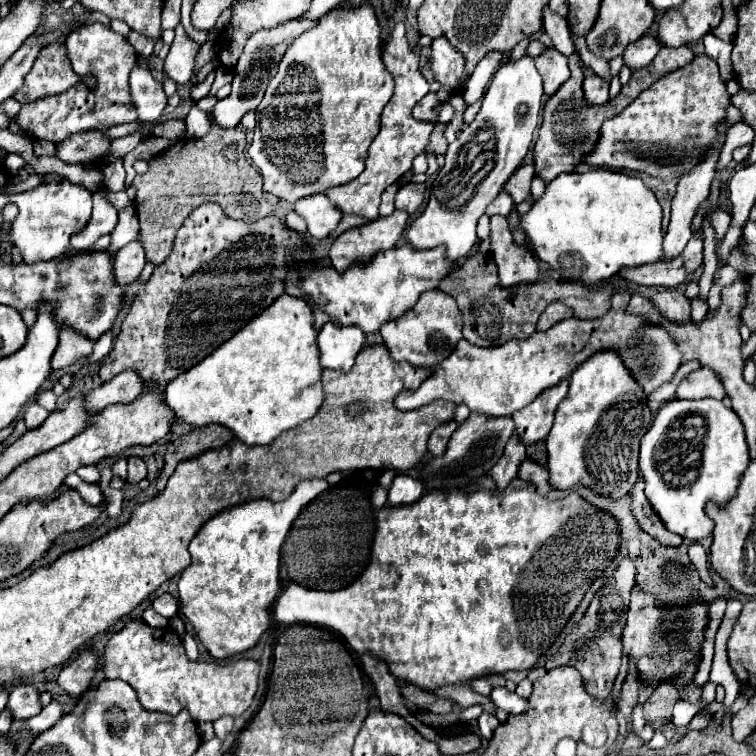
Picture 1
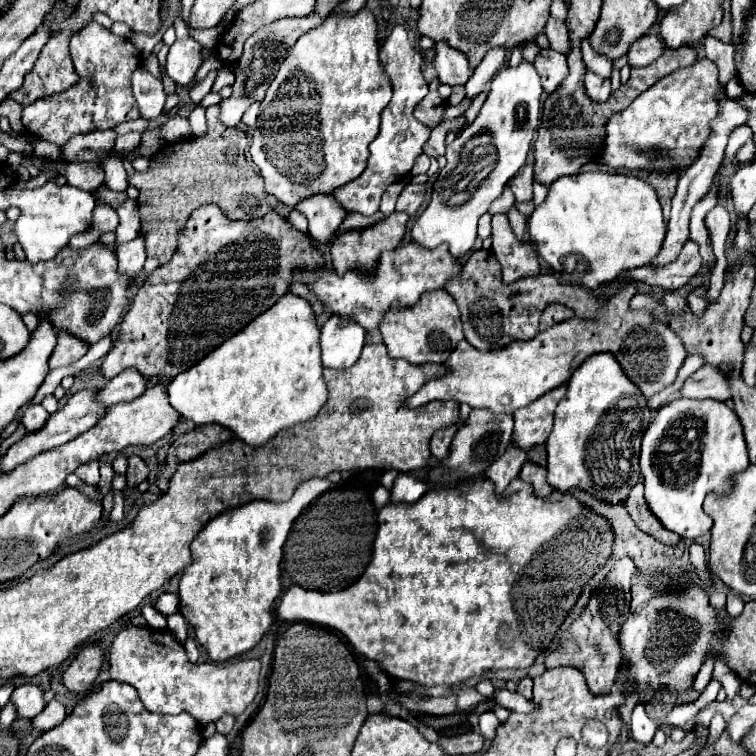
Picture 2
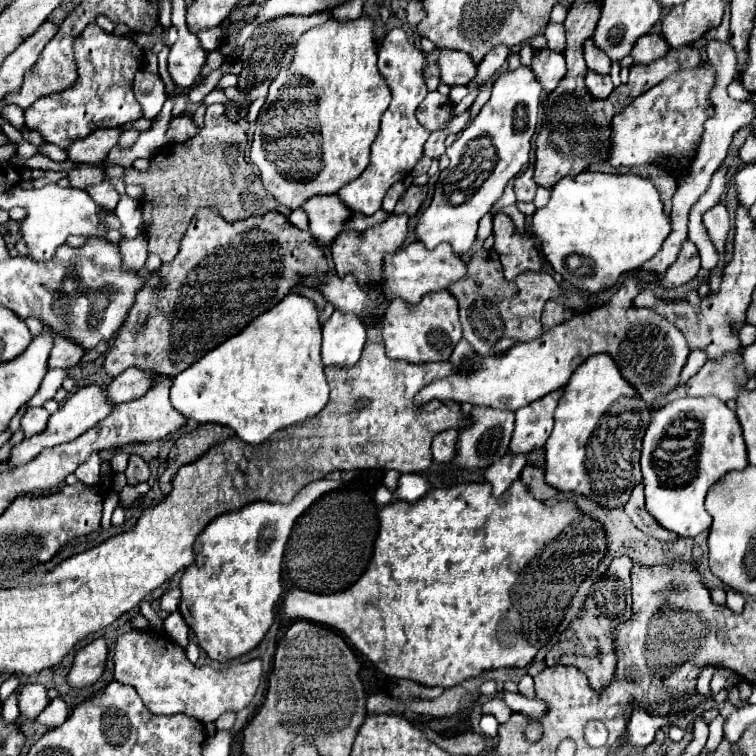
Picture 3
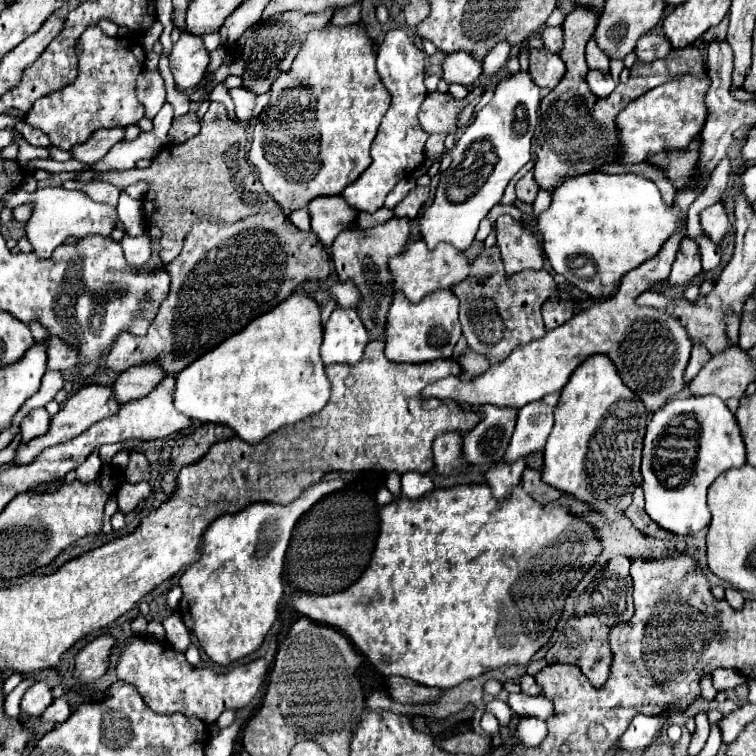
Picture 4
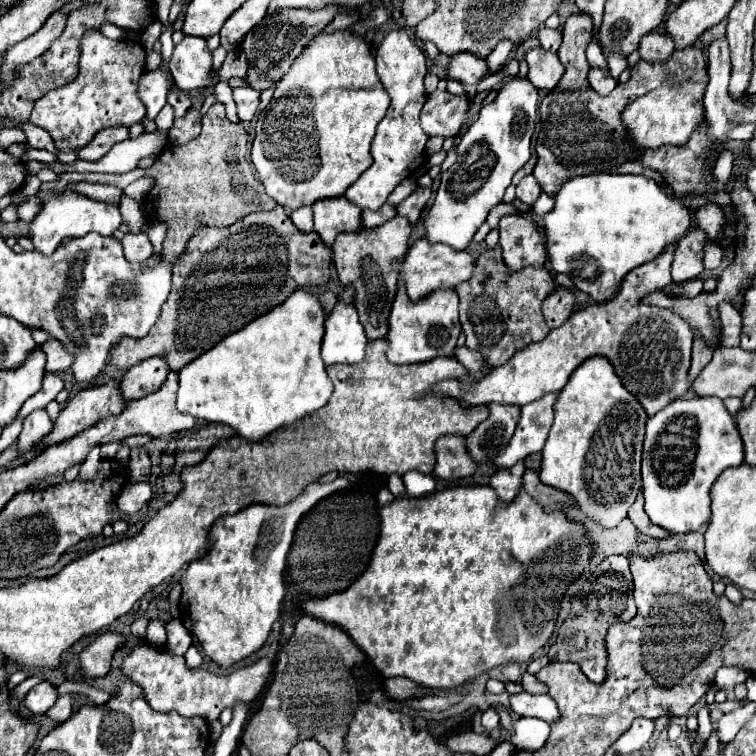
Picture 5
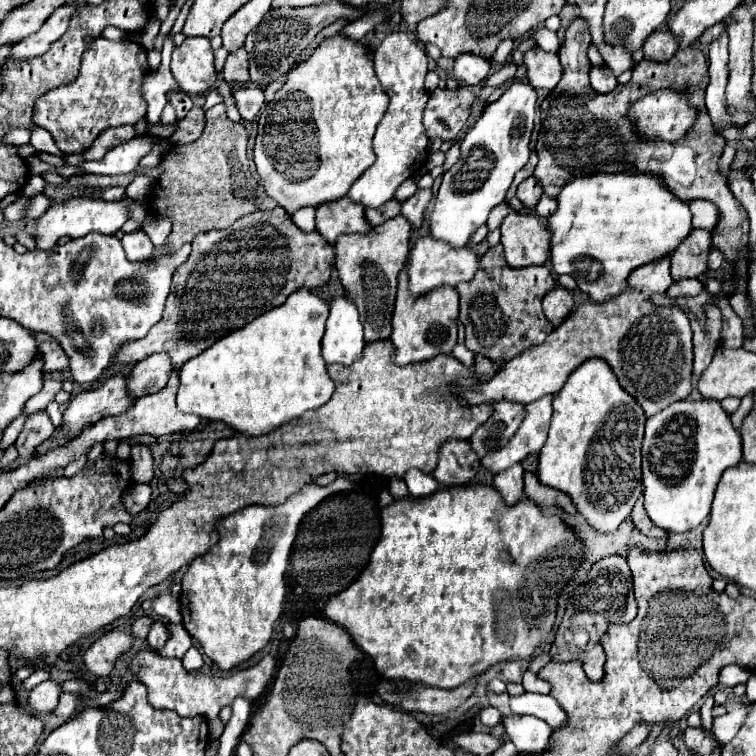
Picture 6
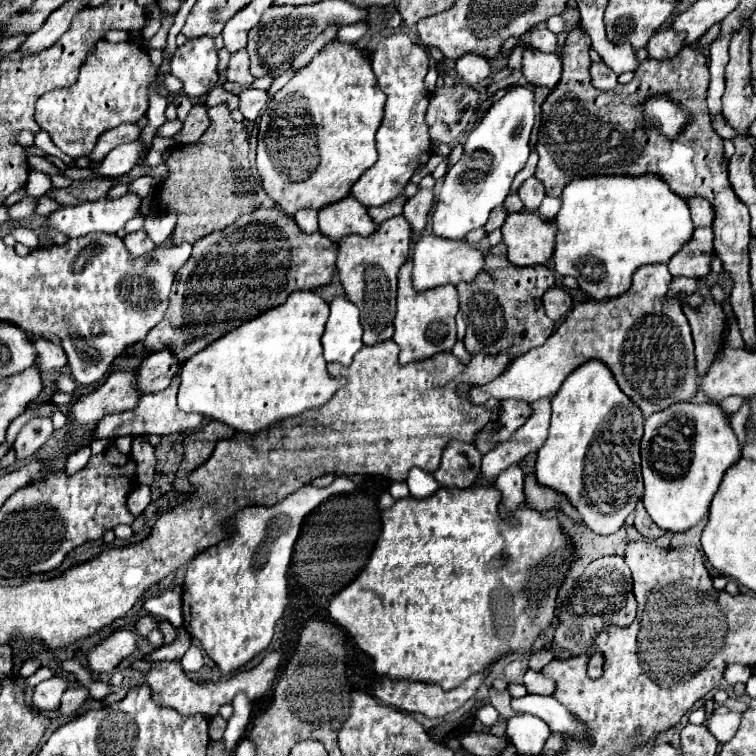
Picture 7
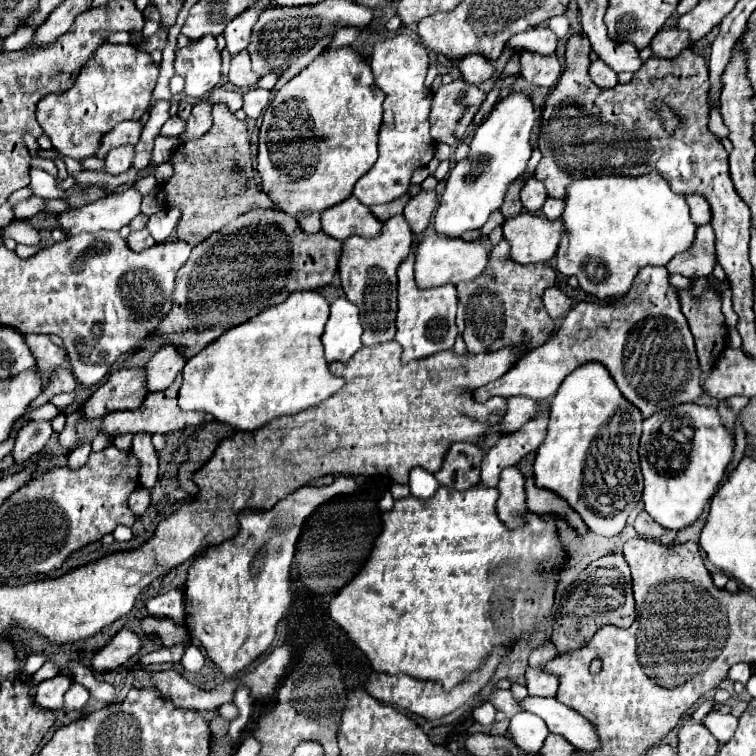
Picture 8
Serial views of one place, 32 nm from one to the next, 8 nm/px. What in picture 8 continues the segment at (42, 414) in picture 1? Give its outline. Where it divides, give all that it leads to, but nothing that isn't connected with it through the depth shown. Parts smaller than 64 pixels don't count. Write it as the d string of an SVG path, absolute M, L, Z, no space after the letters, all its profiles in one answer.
M30 420L18 432L16 444L14 444L14 450L10 452L10 456L14 458L16 464L24 464L26 460L30 460L34 454L38 454L46 446L50 436L52 436L50 422L46 422L46 420Z

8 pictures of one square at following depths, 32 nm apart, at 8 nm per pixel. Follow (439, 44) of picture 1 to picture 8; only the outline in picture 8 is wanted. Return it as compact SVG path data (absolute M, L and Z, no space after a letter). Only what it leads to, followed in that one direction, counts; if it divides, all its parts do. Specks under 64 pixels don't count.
M466 56L460 62L460 76L468 84L482 84L496 76L496 68L484 56Z

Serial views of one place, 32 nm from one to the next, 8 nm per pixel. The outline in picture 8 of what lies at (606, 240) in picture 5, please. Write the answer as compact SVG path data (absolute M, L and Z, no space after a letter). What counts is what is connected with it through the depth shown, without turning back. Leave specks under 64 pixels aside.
M656 172L636 178L600 176L574 180L568 186L566 210L562 214L562 220L566 224L566 234L556 254L558 272L564 276L576 276L580 288L600 300L624 296L630 290L634 276L644 266L666 266L676 254L692 248L698 230L698 226L690 218L690 208L684 194L672 192L668 182Z

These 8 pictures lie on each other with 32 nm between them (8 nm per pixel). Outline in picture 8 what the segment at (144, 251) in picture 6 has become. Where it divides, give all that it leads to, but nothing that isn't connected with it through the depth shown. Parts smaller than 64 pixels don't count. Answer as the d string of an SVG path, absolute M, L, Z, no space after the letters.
M142 228L142 230L134 230L130 236L128 236L128 246L134 250L134 252L142 252L150 246L154 246L154 238L150 236L148 228Z

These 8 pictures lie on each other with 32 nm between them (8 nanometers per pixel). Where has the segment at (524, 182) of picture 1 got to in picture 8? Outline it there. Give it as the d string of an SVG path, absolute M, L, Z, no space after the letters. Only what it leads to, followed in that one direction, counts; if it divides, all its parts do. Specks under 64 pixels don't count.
M530 178L524 188L522 188L522 194L520 194L520 200L522 200L522 206L528 210L528 212L540 212L544 202L546 202L548 194L546 194L546 188L544 184L540 184L540 180L536 178Z

